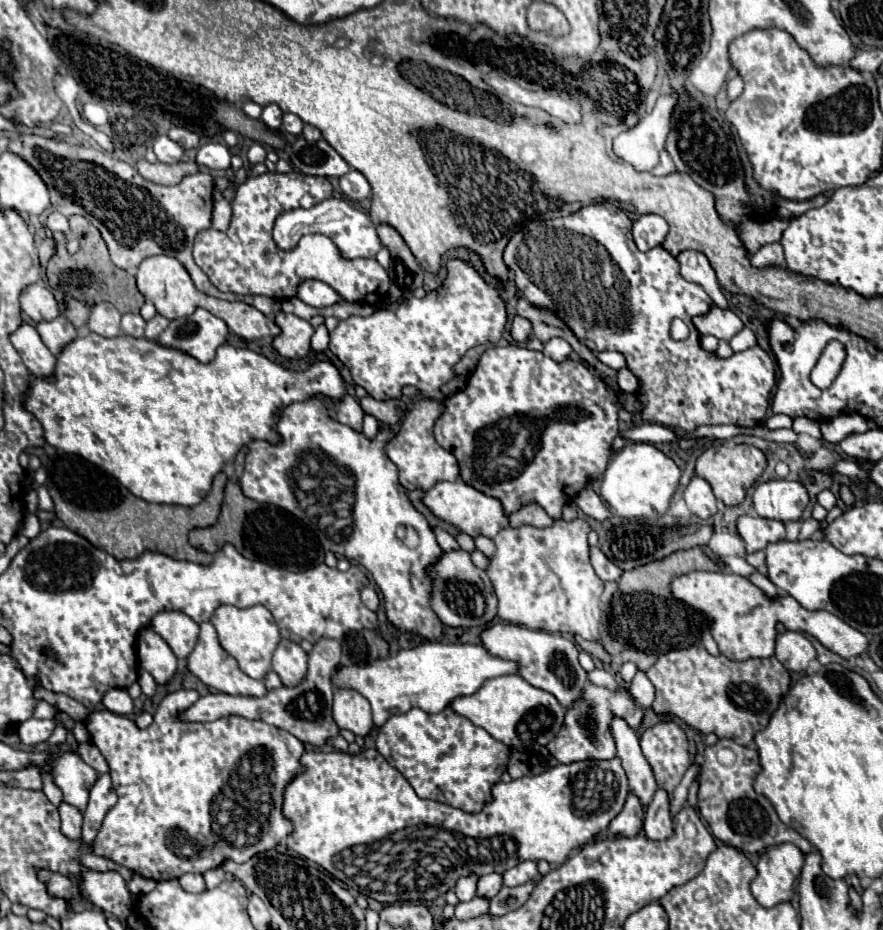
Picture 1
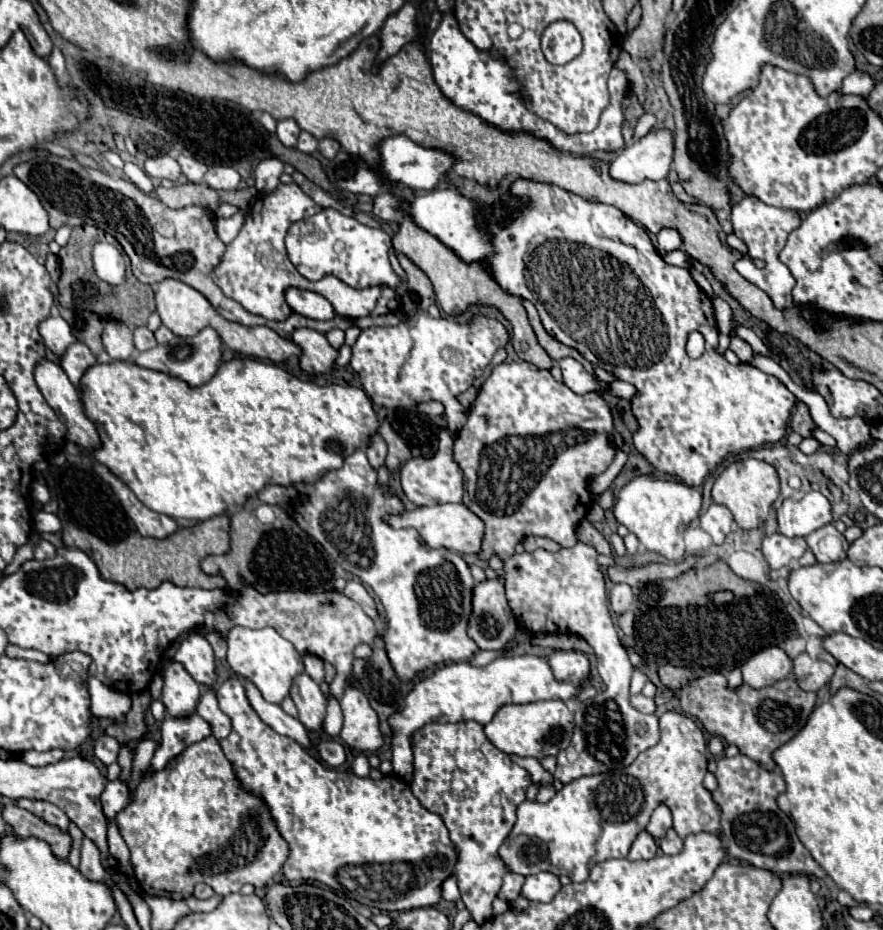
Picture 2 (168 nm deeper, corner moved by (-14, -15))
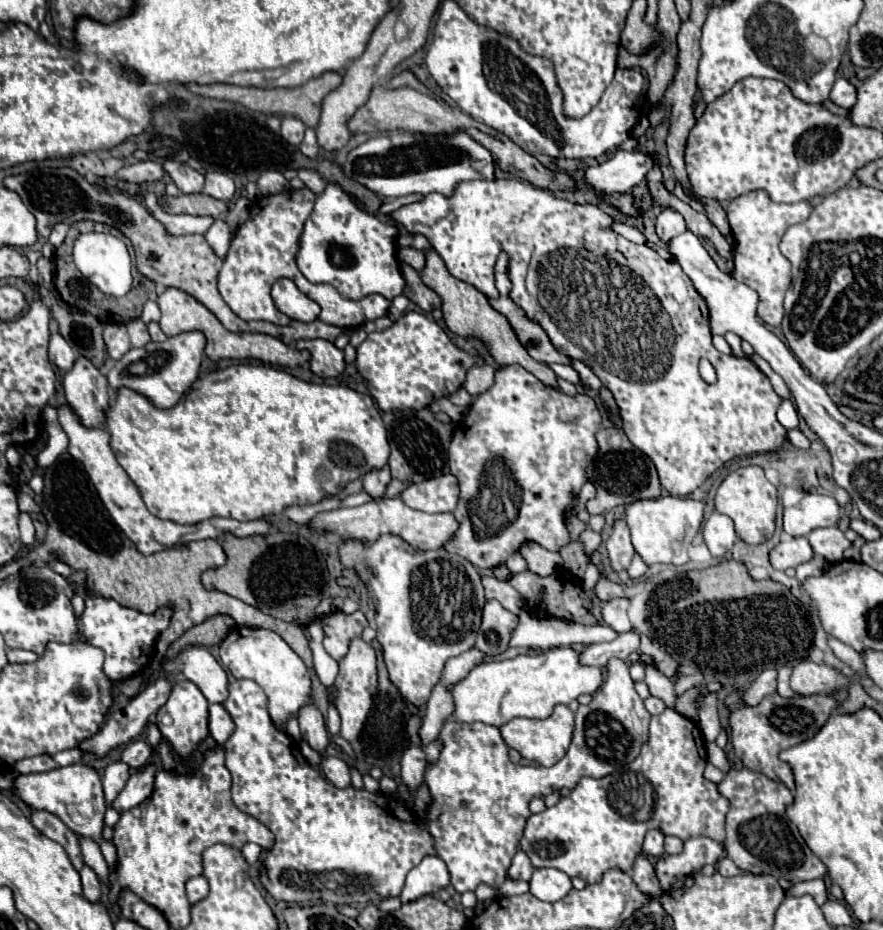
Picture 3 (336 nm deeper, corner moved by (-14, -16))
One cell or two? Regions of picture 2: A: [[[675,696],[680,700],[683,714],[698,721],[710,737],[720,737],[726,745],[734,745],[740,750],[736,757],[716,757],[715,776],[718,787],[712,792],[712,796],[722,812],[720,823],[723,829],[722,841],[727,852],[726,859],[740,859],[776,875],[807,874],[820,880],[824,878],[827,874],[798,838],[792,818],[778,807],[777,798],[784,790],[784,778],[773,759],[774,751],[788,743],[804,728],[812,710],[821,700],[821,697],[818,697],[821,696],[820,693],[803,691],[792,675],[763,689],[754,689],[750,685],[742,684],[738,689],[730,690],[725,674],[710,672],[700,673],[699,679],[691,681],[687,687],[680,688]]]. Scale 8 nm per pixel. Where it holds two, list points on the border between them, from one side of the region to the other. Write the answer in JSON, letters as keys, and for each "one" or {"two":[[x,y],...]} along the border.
{"A":{"two":[[740,754],[745,754],[755,760],[763,768],[777,771]]}}

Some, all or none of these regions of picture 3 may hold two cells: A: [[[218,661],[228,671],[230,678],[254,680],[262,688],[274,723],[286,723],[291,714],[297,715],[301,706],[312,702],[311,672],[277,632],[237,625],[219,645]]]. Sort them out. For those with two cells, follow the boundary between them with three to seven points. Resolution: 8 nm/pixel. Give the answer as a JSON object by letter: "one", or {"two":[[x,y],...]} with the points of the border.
{"A":"one"}

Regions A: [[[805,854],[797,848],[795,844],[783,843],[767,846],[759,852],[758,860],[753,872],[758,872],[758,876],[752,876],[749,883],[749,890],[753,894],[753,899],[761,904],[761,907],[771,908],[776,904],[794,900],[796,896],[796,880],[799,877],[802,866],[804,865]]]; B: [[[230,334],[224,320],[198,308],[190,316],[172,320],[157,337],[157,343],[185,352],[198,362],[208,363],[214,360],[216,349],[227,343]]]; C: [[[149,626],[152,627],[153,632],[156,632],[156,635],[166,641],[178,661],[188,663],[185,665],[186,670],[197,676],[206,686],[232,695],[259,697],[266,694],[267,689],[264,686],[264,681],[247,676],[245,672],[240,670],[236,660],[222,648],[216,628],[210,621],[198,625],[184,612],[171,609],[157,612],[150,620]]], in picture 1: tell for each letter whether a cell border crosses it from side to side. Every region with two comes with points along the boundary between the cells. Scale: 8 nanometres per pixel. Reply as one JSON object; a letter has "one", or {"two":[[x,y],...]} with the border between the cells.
{"A":"one","B":"one","C":{"two":[[199,625],[196,641],[184,660]]}}

